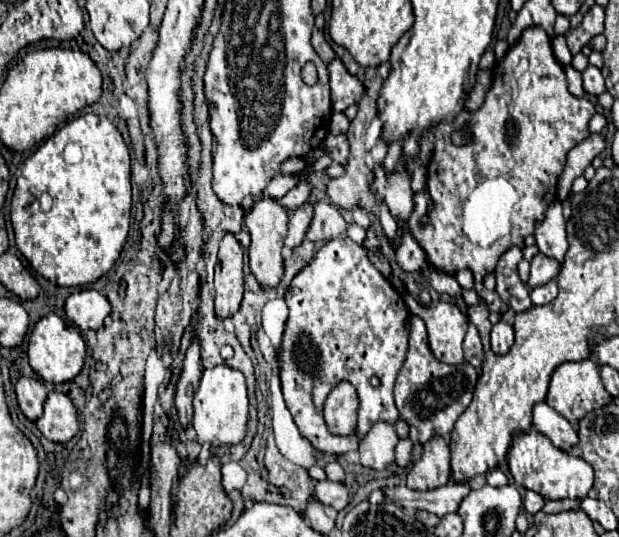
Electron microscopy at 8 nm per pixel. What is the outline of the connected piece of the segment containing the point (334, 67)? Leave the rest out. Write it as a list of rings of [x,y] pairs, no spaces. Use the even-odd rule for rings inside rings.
[[[341,59],[329,63],[329,85],[331,85],[331,105],[333,111],[345,111],[349,105],[363,97],[363,83],[351,75]]]

